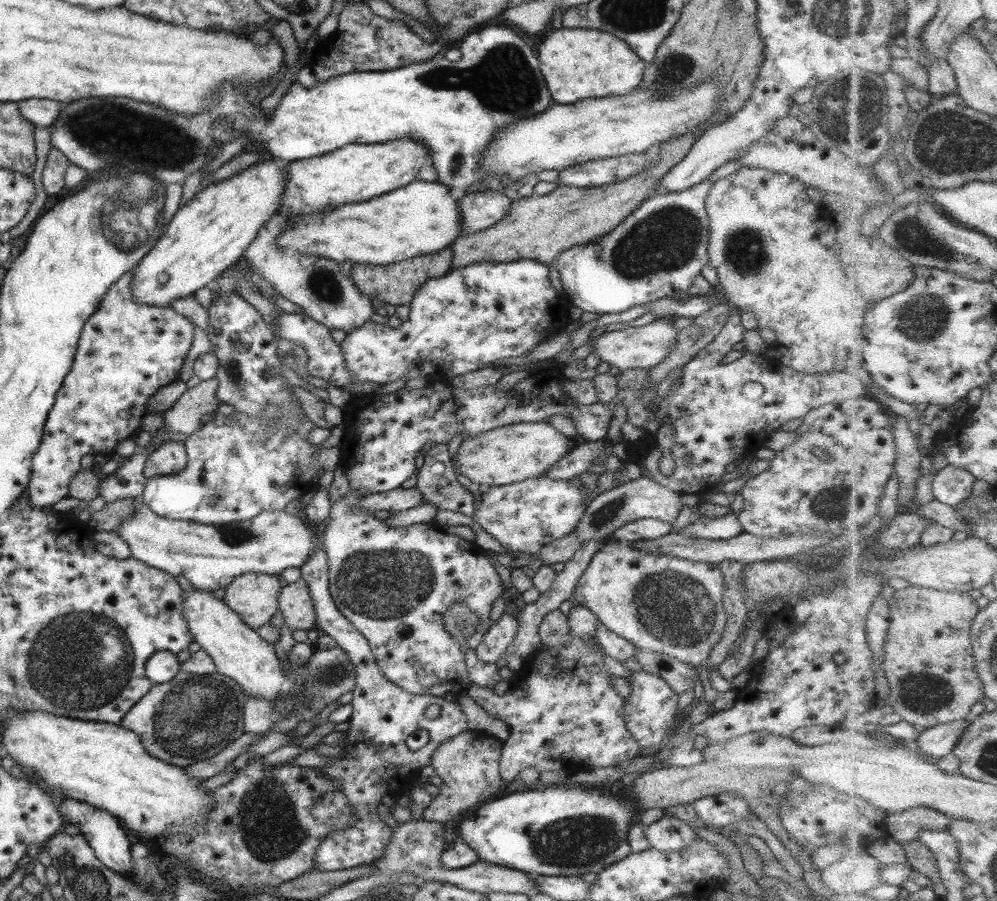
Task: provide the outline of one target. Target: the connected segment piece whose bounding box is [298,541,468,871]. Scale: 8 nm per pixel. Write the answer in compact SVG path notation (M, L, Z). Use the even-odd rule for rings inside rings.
M317 542L315 550L309 554L307 562L303 563L298 569L300 570L300 579L307 585L309 598L313 605L315 614L315 627L320 634L327 634L335 640L335 644L348 656L348 661L352 664L354 670L354 686L352 688L352 706L351 716L348 718L346 731L343 731L344 737L337 745L340 747L343 758L328 758L328 766L316 768L316 771L331 781L336 789L341 789L352 806L352 817L354 822L350 826L346 826L341 830L332 830L332 834L328 834L319 846L316 847L314 868L319 871L347 870L357 866L363 866L364 863L376 861L383 852L384 846L389 840L391 829L388 828L376 813L376 807L381 804L380 797L388 795L398 797L401 793L409 792L413 788L412 783L418 779L418 771L429 764L429 758L433 754L433 750L439 746L444 740L465 732L468 728L462 710L453 700L444 697L436 697L431 695L409 694L402 688L399 688L394 682L387 680L379 667L376 665L375 657L370 651L370 646L366 638L355 629L338 611L328 591L328 566L325 550L322 543ZM429 704L438 706L437 716L427 718L424 715L425 709ZM418 728L423 728L428 732L427 743L418 750L411 751L405 745L405 738L413 734Z

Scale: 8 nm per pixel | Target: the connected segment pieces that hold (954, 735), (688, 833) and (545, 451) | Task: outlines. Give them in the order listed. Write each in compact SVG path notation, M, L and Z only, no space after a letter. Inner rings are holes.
M961 719L920 731L916 742L918 748L922 748L920 752L924 752L923 757L926 757L928 762L936 763L938 759L954 752L955 745L969 723L969 719Z
M663 815L649 825L642 825L648 848L659 852L681 852L696 840L693 827L675 817Z
M545 421L498 426L463 440L453 456L452 466L461 476L482 488L511 485L543 476L545 470L573 448L574 440L557 432Z

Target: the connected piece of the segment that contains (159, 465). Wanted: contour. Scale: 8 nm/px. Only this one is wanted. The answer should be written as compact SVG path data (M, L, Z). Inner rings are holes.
M169 441L161 443L146 456L142 474L145 479L159 475L175 476L184 469L185 465L186 452L183 443Z

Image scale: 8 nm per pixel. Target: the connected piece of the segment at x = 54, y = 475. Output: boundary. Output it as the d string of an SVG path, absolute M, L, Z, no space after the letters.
M128 271L109 286L99 301L97 310L82 324L71 368L55 394L43 425L38 449L31 459L27 498L35 508L51 508L56 502L67 497L67 486L71 478L81 470L81 456L113 452L118 442L135 436L139 431L140 420L147 413L148 399L157 389L178 379L179 368L193 340L195 323L191 317L175 312L169 304L153 307L132 299L131 274L132 271Z

